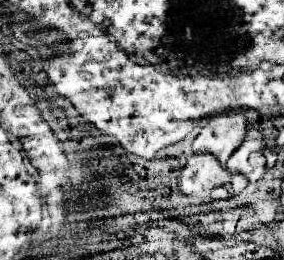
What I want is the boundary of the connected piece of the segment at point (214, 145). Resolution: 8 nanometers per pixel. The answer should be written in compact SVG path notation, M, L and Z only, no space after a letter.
M227 113L211 119L209 125L193 141L193 151L207 151L219 159L219 163L227 163L235 147L243 143L247 119L241 113Z

